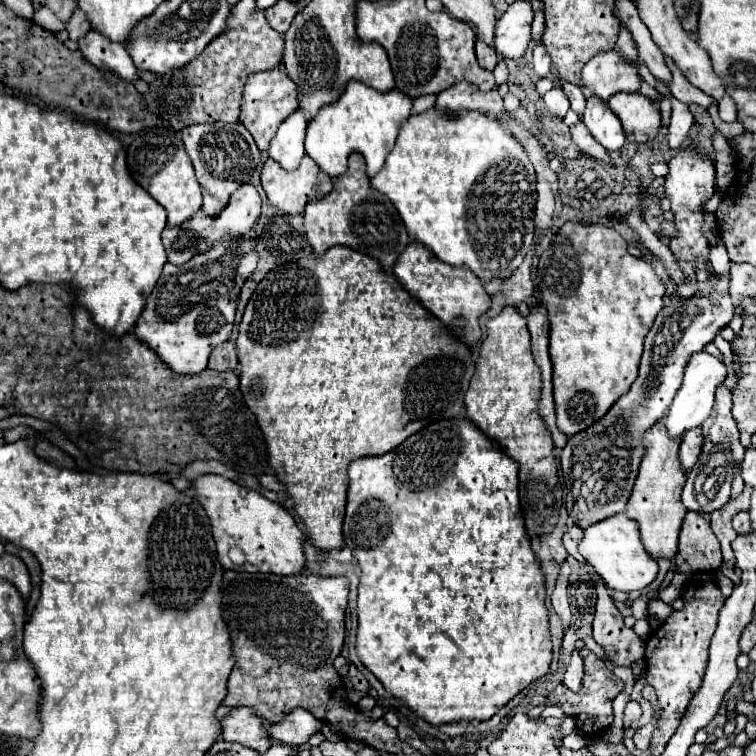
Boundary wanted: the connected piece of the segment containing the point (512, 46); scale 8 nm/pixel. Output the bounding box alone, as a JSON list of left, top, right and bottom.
[493,1,533,59]

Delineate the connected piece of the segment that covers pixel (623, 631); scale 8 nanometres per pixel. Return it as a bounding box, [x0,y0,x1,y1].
[593,579,645,667]

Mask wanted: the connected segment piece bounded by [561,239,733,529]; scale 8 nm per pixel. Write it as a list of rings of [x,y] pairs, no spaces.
[[[721,239],[713,243],[709,261],[717,273],[717,283],[711,295],[699,299],[691,297],[687,301],[673,299],[659,311],[649,335],[645,337],[645,351],[641,357],[639,375],[631,389],[613,403],[605,417],[601,417],[585,431],[571,435],[567,445],[563,447],[561,469],[565,477],[565,489],[569,491],[567,511],[571,523],[579,525],[581,529],[589,527],[595,521],[601,521],[603,517],[625,511],[625,503],[631,495],[639,463],[645,455],[645,431],[649,431],[651,425],[659,423],[665,417],[667,407],[671,405],[673,395],[681,385],[681,367],[685,367],[689,355],[701,351],[705,343],[713,341],[719,329],[729,325],[733,317],[733,303],[729,297],[730,259]]]

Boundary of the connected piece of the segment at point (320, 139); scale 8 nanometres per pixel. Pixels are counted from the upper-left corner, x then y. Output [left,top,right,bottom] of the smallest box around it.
[305,81,411,179]

